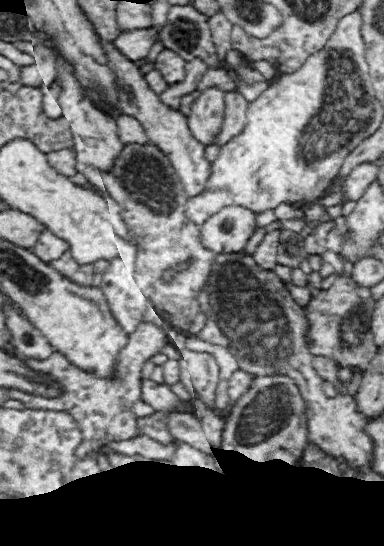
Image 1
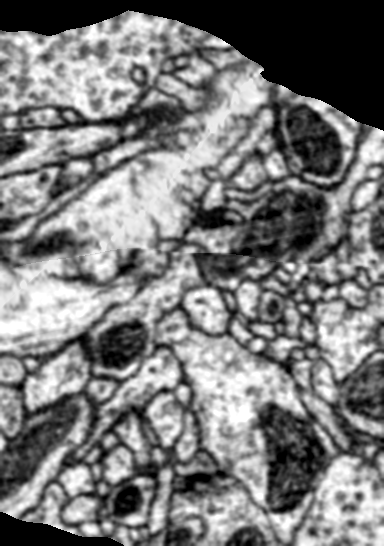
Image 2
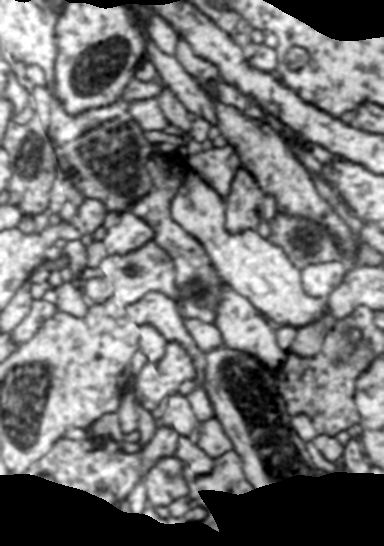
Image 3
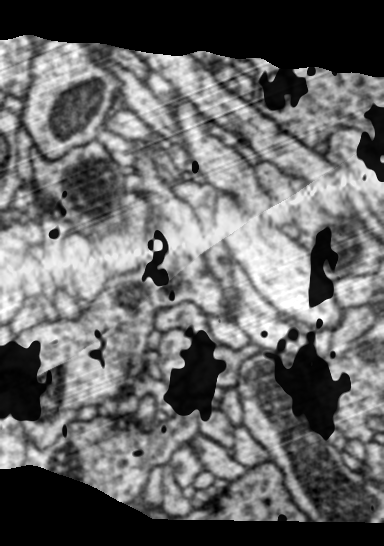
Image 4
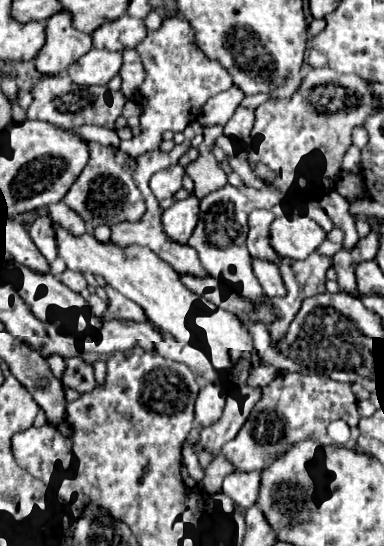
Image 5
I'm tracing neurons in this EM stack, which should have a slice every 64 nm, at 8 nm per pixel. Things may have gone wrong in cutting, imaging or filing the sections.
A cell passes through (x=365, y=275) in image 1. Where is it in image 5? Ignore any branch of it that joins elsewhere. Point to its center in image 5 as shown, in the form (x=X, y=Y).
(x=131, y=72)

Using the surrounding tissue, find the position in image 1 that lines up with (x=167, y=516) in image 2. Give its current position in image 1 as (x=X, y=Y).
(x=227, y=24)

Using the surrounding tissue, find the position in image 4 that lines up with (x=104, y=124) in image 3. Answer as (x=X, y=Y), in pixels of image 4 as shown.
(x=84, y=159)

